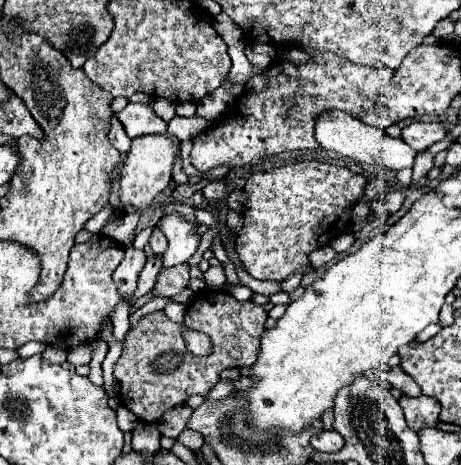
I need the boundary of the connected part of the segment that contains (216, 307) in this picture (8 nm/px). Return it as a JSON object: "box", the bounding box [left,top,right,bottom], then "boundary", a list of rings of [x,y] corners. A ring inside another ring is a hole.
{"box":[114,289,268,423],"boundary":[[[208,289],[192,299],[182,323],[164,317],[162,311],[150,313],[126,333],[124,351],[114,365],[114,377],[120,383],[120,403],[142,421],[154,423],[164,411],[182,405],[190,395],[206,395],[224,369],[252,367],[258,359],[260,337],[268,313],[254,301],[236,301],[228,291]],[[184,331],[200,331],[212,339],[212,353],[198,357],[186,349]]]}

